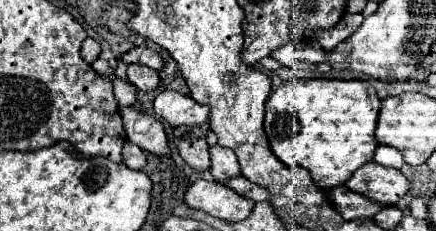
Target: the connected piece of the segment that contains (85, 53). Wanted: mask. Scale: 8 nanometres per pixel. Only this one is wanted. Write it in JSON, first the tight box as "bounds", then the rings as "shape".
{"bounds":[80,37,100,63],"shape":[[[86,37],[86,39],[82,41],[80,55],[82,55],[82,59],[86,59],[86,63],[92,63],[92,61],[100,55],[100,45],[98,45],[94,39]]]}

